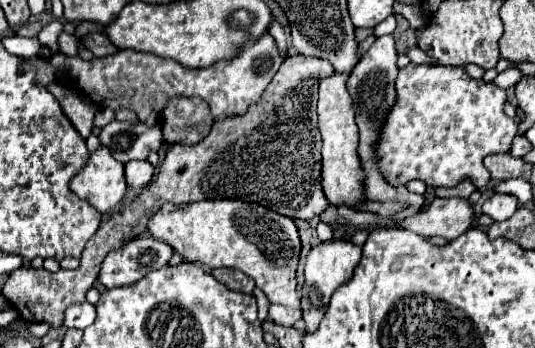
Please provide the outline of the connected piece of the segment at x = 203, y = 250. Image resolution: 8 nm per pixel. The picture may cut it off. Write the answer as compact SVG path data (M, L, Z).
M200 200L180 206L168 202L150 218L148 230L180 252L186 262L200 262L206 268L238 268L254 278L272 304L300 306L296 294L300 238L294 220L288 216L242 200Z

